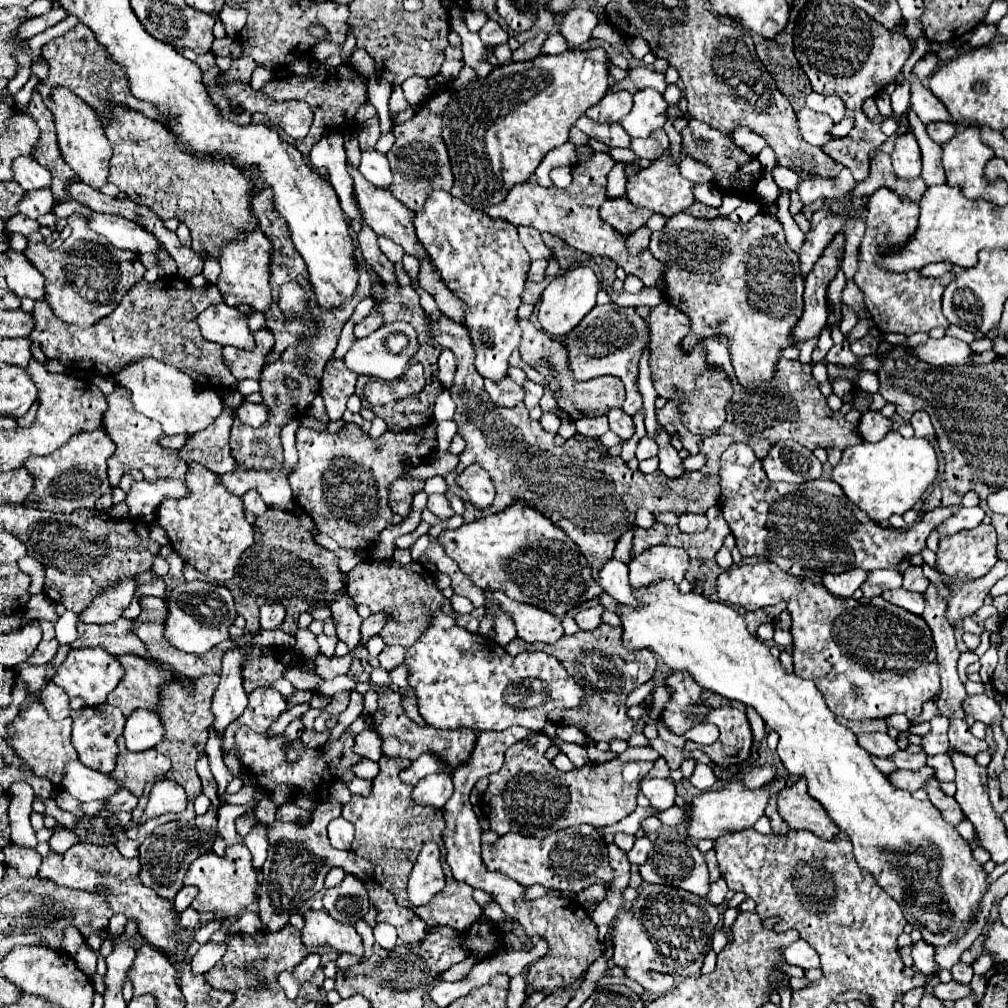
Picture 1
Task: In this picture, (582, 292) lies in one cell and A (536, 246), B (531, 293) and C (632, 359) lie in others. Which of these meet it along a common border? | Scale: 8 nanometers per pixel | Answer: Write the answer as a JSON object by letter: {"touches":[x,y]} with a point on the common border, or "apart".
{"A":"apart","B":{"touches":[542,291]},"C":{"touches":[579,322]}}

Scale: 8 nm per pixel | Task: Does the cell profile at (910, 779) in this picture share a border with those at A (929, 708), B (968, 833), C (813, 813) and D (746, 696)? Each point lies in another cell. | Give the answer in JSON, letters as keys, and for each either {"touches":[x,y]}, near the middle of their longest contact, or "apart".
{"A":"apart","B":"apart","C":"apart","D":{"touches":[896,788]}}

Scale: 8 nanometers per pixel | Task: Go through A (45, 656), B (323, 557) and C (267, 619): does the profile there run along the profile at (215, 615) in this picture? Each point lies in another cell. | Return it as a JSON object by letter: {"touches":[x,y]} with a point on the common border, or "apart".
{"A":"apart","B":{"touches":[232,598]},"C":"apart"}

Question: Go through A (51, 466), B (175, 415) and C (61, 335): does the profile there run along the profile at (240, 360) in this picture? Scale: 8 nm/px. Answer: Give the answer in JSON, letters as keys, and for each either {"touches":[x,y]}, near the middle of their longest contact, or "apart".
{"A":"apart","B":"apart","C":{"touches":[226,365]}}

